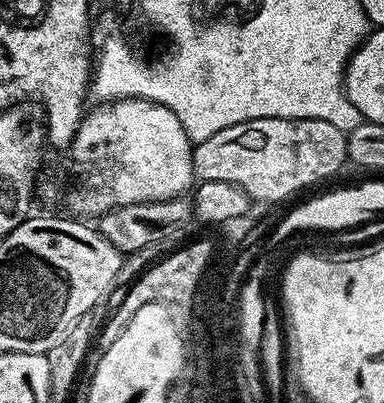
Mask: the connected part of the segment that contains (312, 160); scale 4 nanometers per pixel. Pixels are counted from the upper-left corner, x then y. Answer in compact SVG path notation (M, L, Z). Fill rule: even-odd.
M259 118L227 126L211 138L200 141L193 150L193 175L198 181L231 182L249 195L250 201L265 200L276 205L277 200L285 200L296 194L300 188L309 188L328 176L333 176L347 160L347 136L331 122L322 120L280 120L279 118Z

